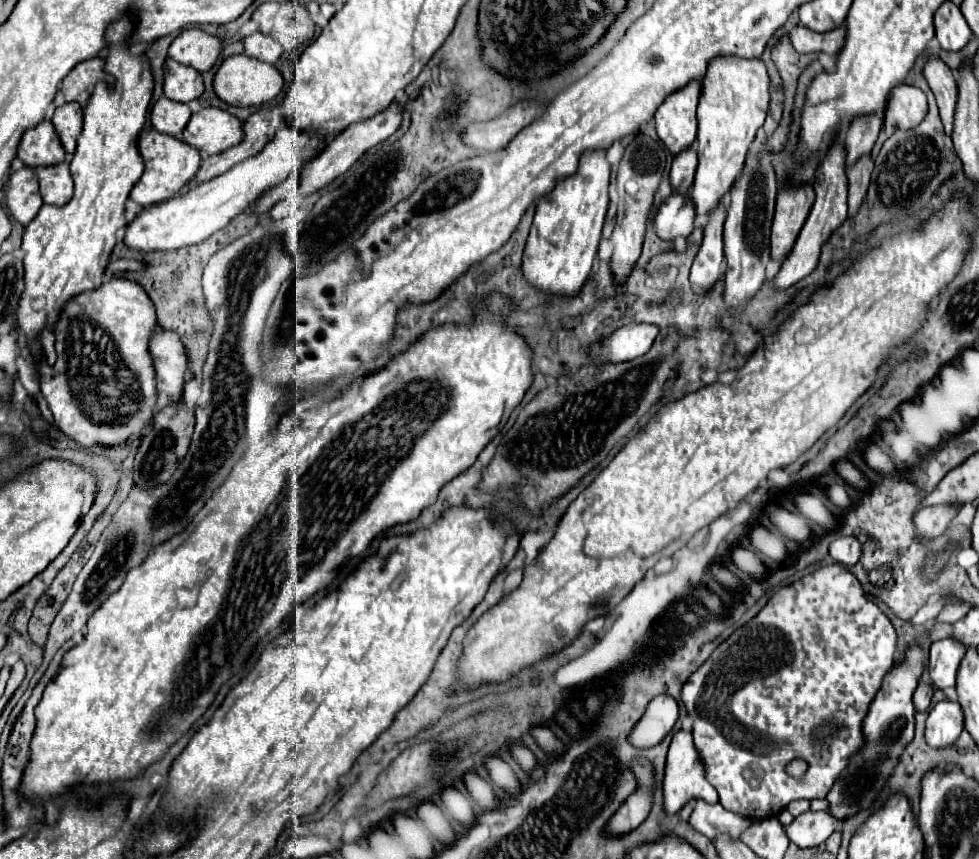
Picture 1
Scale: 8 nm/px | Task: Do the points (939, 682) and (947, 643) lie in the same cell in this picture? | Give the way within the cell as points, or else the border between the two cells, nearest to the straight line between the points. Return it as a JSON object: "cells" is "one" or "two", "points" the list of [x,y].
{"cells":"one","points":[[951,670]]}

